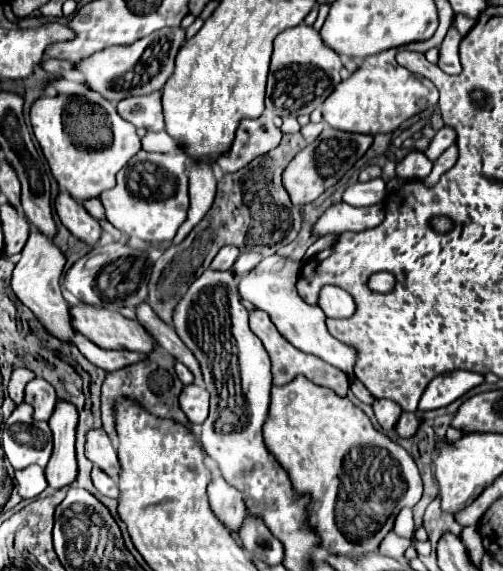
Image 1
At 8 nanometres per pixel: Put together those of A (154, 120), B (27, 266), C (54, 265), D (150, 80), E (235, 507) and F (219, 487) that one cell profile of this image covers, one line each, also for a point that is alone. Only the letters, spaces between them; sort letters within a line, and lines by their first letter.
A
B C
D
E F

